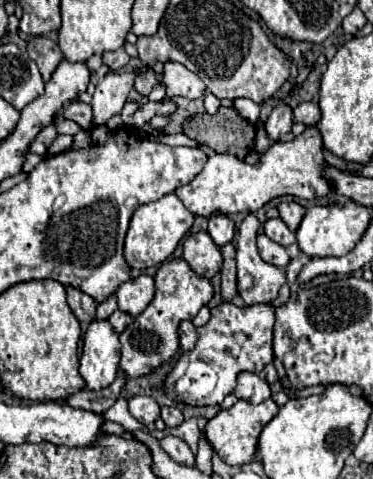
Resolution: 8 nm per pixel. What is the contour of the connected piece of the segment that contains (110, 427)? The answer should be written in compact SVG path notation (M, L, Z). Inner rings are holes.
M103 422L101 424L101 432L105 432L105 434L117 434L117 436L125 436L125 438L133 438L123 426L119 426L119 424L115 424L115 422Z

